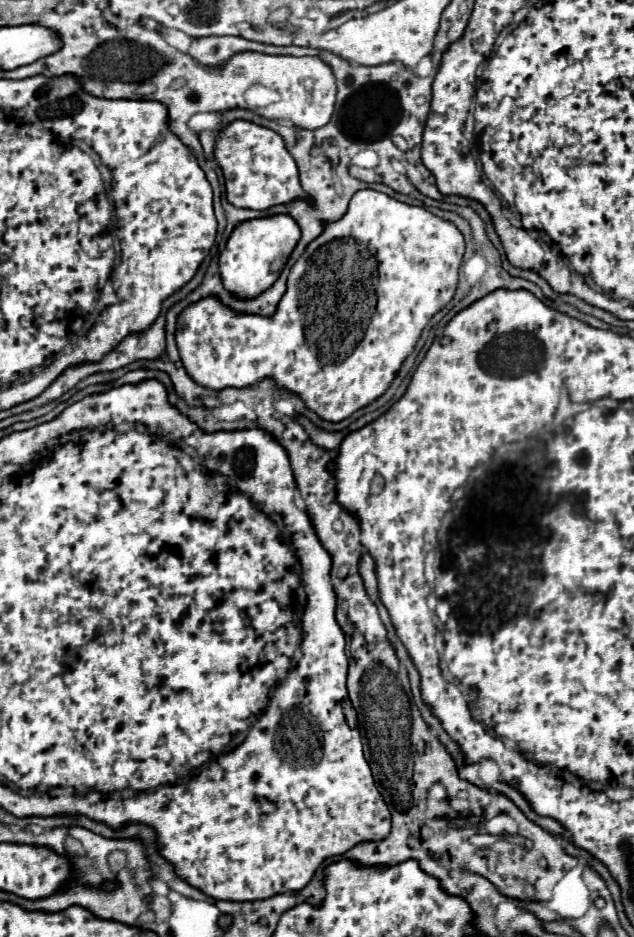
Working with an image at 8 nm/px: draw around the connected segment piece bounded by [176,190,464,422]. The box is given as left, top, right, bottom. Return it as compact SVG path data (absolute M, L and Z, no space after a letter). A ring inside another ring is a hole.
M360 190L352 196L348 212L338 222L330 222L292 266L288 276L288 292L280 300L274 316L232 312L232 308L224 306L216 296L206 296L190 304L180 314L176 326L176 344L182 364L190 378L212 390L222 390L228 386L244 388L270 376L278 386L298 394L320 418L340 422L358 408L364 408L382 396L390 386L404 358L414 350L416 340L420 338L420 332L428 320L452 300L458 284L462 254L464 238L454 224L420 206L408 206L382 192ZM344 238L364 244L368 254L342 250L340 244ZM370 290L376 292L376 312L370 312Z

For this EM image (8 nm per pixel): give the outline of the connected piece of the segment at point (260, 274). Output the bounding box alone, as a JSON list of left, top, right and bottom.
[218,214,300,298]

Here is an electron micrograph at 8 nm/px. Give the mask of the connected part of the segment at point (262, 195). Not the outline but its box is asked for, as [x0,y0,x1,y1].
[214,120,304,210]

